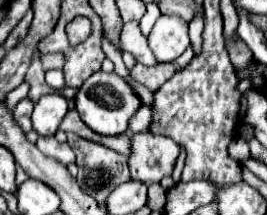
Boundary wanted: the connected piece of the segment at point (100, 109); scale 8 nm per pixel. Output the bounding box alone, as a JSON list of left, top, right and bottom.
[76,71,140,135]

